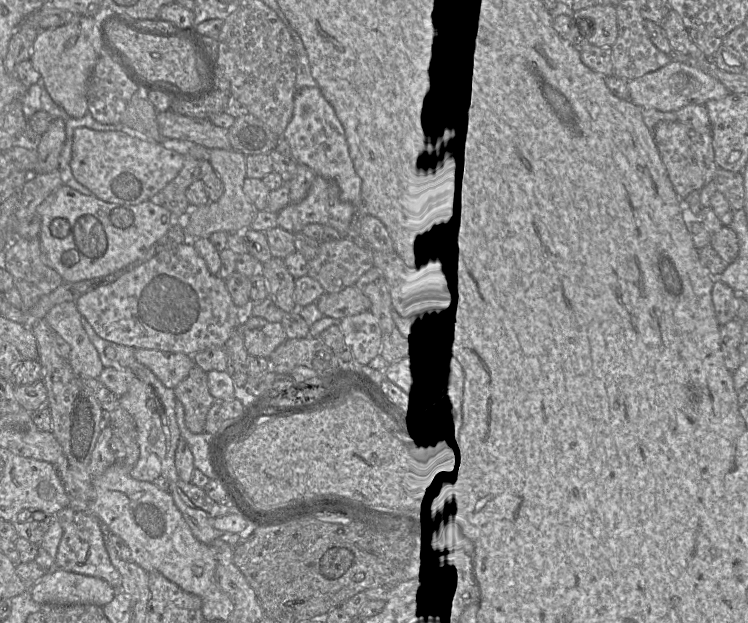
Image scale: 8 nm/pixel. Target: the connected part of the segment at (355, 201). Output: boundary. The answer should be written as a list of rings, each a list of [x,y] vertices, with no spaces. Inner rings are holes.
[[[318,86],[297,91],[293,116],[283,138],[289,142],[292,158],[298,164],[307,165],[317,176],[335,182],[340,189],[342,199],[351,203],[360,216],[366,214],[362,198],[362,179],[357,174],[350,157],[344,127],[333,106],[324,97]]]

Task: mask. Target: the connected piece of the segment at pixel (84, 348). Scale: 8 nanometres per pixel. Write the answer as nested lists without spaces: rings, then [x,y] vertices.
[[[76,302],[55,305],[45,316],[51,329],[71,347],[68,362],[74,373],[83,378],[98,379],[104,367],[98,352],[82,325]]]

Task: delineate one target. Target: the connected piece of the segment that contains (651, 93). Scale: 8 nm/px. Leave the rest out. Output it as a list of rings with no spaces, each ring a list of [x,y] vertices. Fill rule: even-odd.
[[[671,60],[655,72],[628,82],[631,101],[643,111],[676,112],[688,105],[704,105],[730,94],[718,80],[687,63]]]

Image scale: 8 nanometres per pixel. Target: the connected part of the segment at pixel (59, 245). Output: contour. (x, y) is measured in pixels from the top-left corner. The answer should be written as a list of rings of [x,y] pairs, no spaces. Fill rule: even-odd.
[[[61,185],[36,209],[41,218],[39,240],[43,262],[54,269],[64,283],[110,275],[144,257],[145,253],[161,239],[174,224],[173,215],[166,208],[151,200],[139,204],[121,205],[108,203],[96,196],[86,196],[75,189]]]

